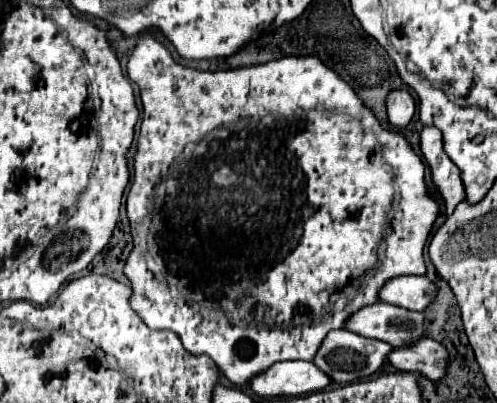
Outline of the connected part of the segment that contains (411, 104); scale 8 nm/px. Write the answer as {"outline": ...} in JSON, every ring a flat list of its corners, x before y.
{"outline":[[391,91,387,97,389,123,395,127,405,127,415,113,415,99,407,91]]}

